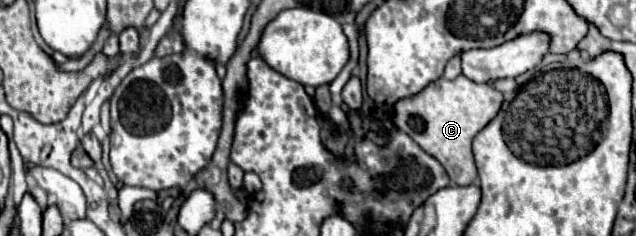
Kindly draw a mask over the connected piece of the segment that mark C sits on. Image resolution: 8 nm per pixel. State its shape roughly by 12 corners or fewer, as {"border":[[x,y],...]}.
{"border":[[439,77],[393,105],[393,123],[445,167],[477,177],[471,141],[503,95]]}

